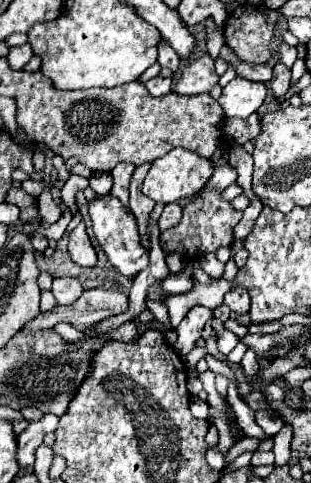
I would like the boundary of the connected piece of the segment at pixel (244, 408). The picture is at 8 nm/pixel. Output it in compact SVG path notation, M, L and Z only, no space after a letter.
M233 385L229 387L229 403L233 405L233 410L236 414L237 423L243 430L244 434L249 437L256 437L260 440L264 440L266 438L273 438L267 436L264 431L259 427L255 421L254 412L249 409L246 403L243 403L239 397L237 397L237 393L235 393L235 389L233 389Z

